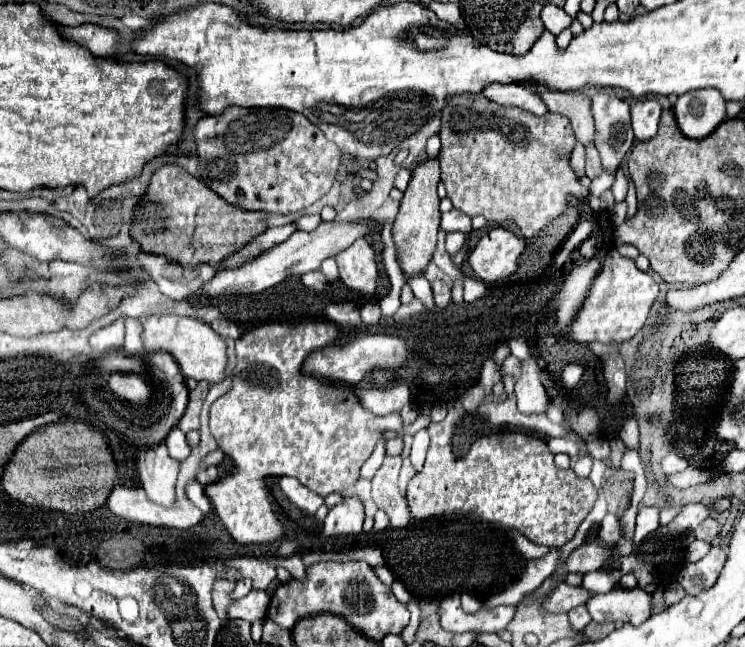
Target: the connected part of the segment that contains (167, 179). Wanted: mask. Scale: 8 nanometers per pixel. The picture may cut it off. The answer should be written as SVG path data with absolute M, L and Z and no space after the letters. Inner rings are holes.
M170 164L154 172L134 212L130 236L140 244L140 250L148 250L150 254L168 254L168 258L176 258L176 262L188 266L198 262L214 266L262 234L264 226L266 222L260 212L246 212L224 202L206 184Z

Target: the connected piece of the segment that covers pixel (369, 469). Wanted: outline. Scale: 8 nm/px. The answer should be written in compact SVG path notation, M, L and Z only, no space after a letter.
M381 439L375 446L375 449L370 458L363 464L360 475L365 479L372 479L374 473L380 468L384 456L386 455L385 448L386 439Z

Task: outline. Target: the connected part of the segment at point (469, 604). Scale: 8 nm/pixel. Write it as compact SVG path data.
M462 594L462 610L466 612L466 614L474 614L474 612L478 612L482 608L482 602L480 600L476 600L474 596L470 596L470 594Z

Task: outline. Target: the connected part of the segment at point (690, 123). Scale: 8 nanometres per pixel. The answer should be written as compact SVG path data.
M692 90L678 96L674 104L674 116L680 130L688 138L708 136L726 118L726 100L718 90Z

